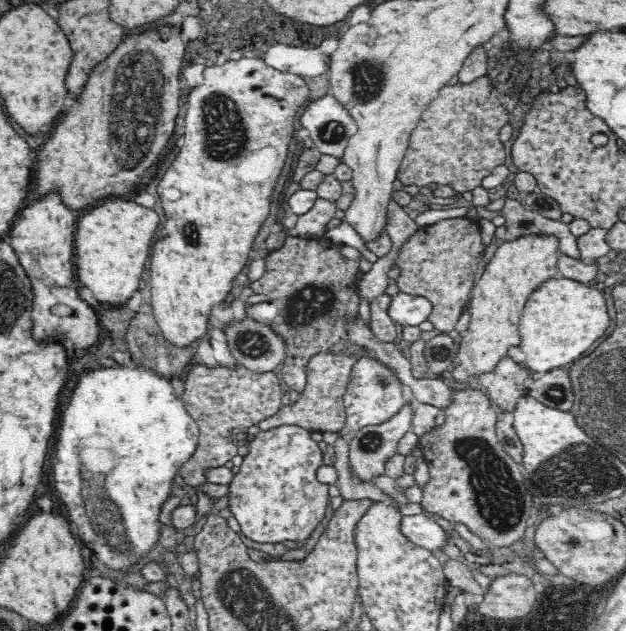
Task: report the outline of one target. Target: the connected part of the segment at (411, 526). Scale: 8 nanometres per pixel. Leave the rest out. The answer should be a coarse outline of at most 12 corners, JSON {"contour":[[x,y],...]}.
{"contour":[[423,514],[403,515],[400,532],[408,541],[442,550],[447,532]]}

